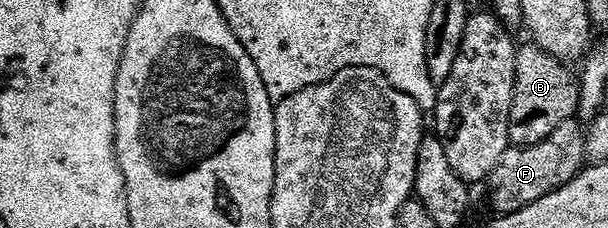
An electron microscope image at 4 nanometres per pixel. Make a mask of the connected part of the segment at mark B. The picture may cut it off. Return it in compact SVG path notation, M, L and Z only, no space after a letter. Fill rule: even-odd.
M534 44L520 45L515 56L515 95L511 105L511 123L509 124L509 136L511 146L532 146L541 144L541 140L548 138L554 130L561 128L565 120L576 117L579 114L579 88L580 79L571 71L572 67L555 58L549 52Z

